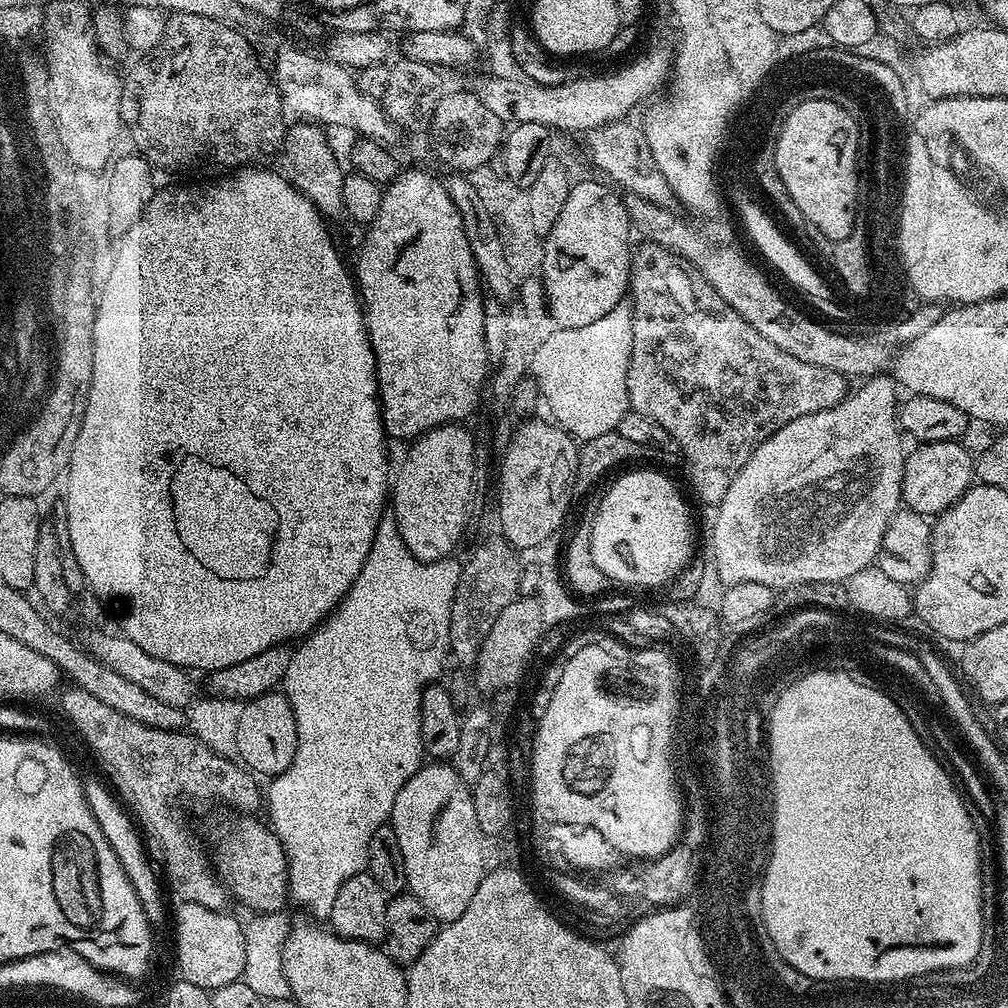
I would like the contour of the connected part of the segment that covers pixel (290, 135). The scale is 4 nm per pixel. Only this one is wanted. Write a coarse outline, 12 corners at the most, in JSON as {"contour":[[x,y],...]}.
{"contour":[[287,129],[281,175],[327,219],[342,216],[346,175],[324,131]]}

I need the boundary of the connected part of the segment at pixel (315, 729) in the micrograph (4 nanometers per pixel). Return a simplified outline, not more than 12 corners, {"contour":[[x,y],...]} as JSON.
{"contour":[[390,510],[293,651],[266,788],[288,891],[331,917],[425,763],[456,558]]}

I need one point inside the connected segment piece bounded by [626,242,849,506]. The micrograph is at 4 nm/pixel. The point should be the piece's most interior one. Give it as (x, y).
(697, 368)

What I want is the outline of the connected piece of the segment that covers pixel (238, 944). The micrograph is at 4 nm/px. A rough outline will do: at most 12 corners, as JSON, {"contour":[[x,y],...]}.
{"contour":[[177,903],[179,979],[209,990],[241,979],[244,924]]}

